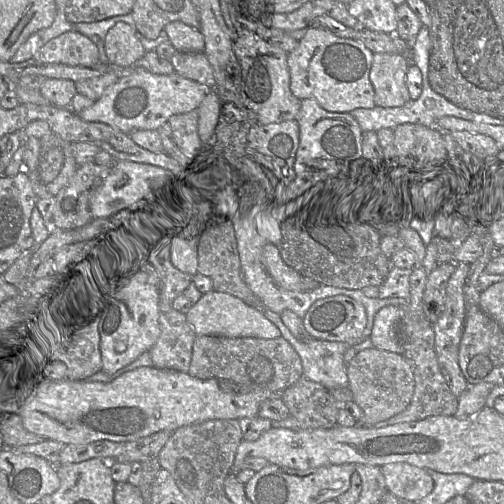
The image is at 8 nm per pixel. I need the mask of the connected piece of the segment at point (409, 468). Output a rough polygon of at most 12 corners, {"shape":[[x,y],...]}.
{"shape":[[381,467],[387,490],[418,502],[434,489],[426,469]]}

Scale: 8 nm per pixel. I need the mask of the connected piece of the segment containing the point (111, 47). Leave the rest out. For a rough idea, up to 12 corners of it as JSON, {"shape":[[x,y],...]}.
{"shape":[[122,20],[106,30],[107,61],[134,66],[146,51]]}

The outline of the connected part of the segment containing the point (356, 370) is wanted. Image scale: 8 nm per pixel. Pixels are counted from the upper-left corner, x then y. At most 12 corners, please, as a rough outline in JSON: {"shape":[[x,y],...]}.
{"shape":[[361,350],[347,364],[353,400],[374,426],[401,413],[414,371],[401,353]]}

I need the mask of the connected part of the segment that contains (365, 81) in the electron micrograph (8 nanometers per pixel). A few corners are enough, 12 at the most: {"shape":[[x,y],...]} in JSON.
{"shape":[[324,27],[289,53],[291,92],[374,108],[371,50]]}

